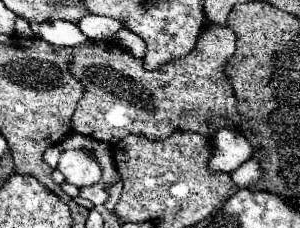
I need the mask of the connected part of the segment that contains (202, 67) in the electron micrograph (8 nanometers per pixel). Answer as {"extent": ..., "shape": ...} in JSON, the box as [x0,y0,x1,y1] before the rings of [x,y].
{"extent":[72,27,242,145],"shape":[[[206,27],[196,41],[194,51],[188,55],[168,61],[160,65],[154,71],[148,71],[144,67],[144,59],[132,57],[120,47],[106,43],[106,41],[86,41],[80,47],[74,47],[74,59],[72,59],[72,73],[78,81],[86,87],[86,93],[82,101],[78,101],[78,107],[72,117],[72,129],[80,135],[92,137],[96,141],[104,141],[114,145],[116,141],[124,139],[128,133],[144,135],[150,139],[164,139],[176,129],[184,131],[196,131],[208,141],[214,139],[214,135],[220,129],[240,129],[242,127],[242,115],[238,113],[238,99],[232,89],[232,83],[228,81],[224,73],[224,63],[232,57],[236,49],[236,35],[228,27]]]}

